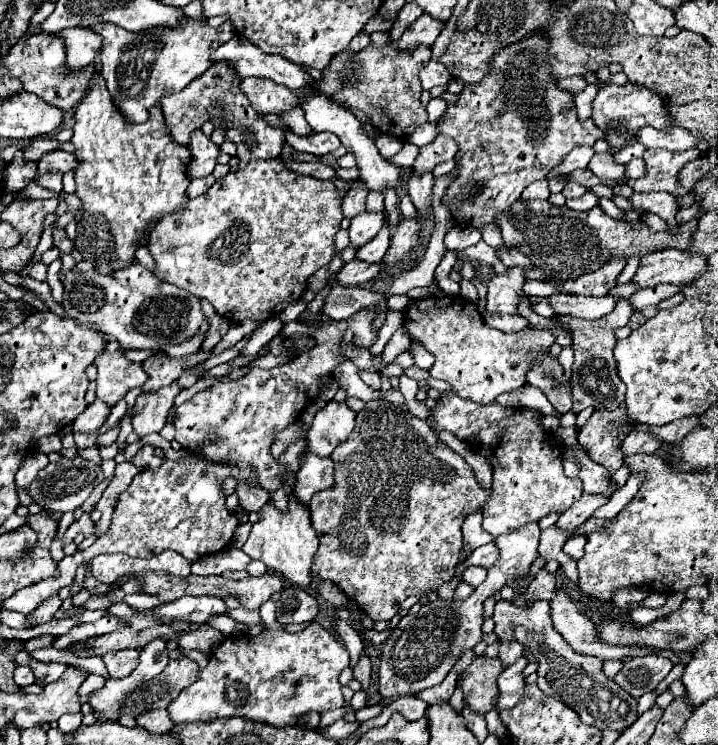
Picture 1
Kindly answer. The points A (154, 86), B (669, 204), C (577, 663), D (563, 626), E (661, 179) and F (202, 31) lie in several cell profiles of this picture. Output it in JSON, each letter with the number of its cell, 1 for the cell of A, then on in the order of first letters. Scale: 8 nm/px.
{"A":1,"B":2,"C":3,"D":4,"E":5,"F":1}

